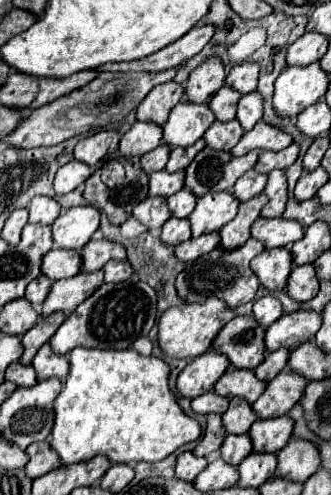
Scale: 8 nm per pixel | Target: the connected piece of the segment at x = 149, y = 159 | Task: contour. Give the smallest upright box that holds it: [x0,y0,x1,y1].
[140,143,170,173]

